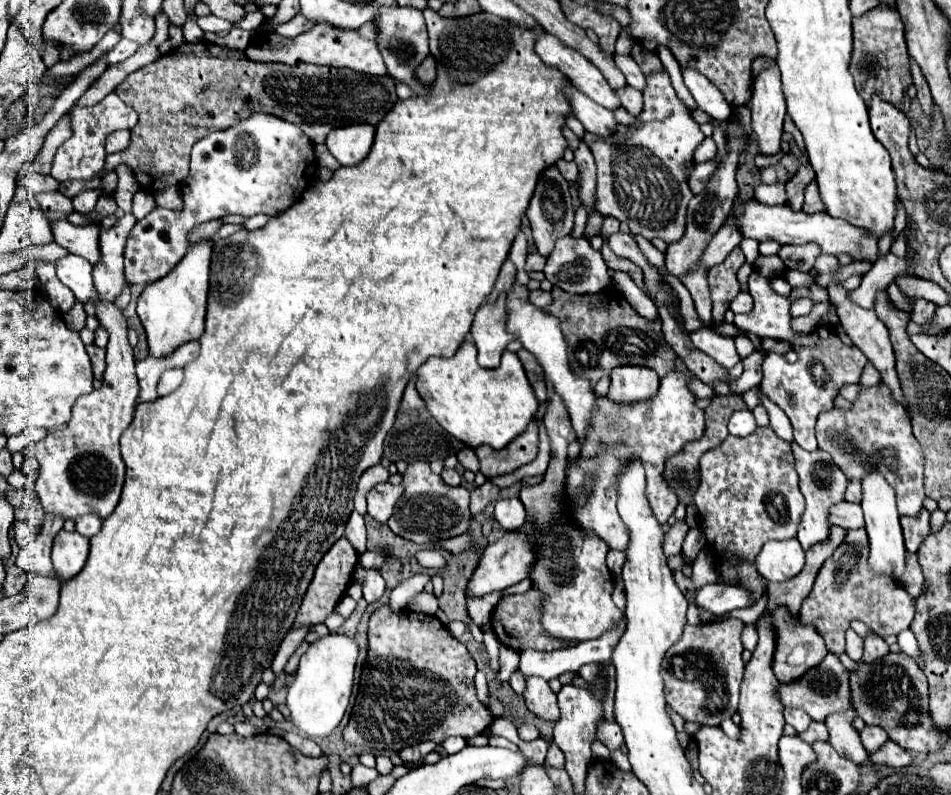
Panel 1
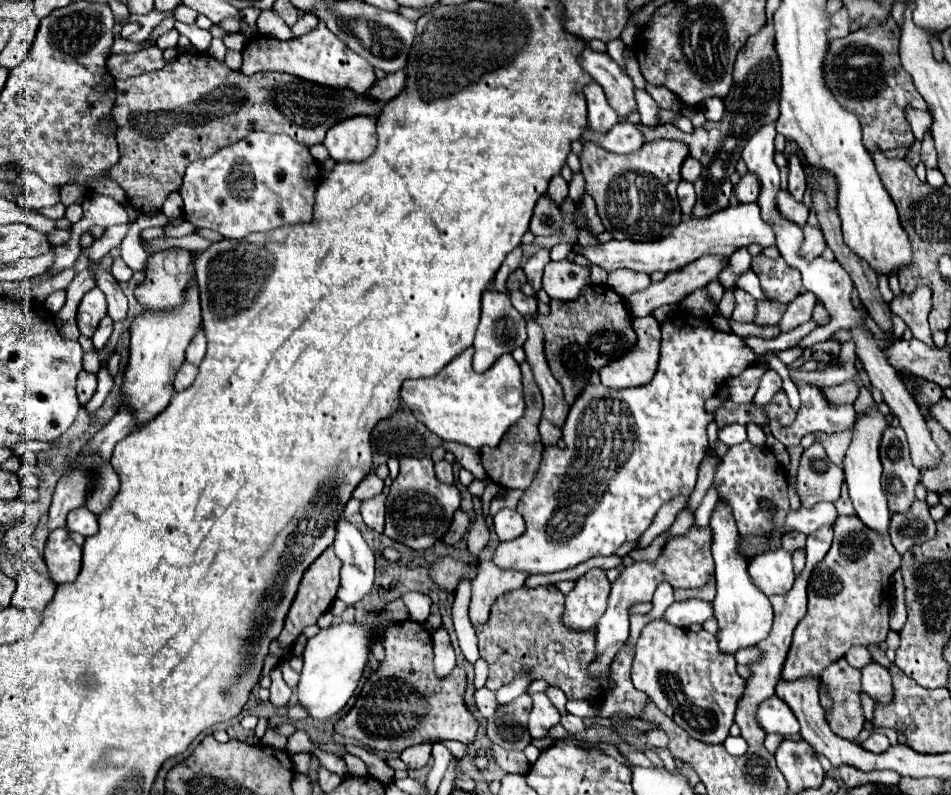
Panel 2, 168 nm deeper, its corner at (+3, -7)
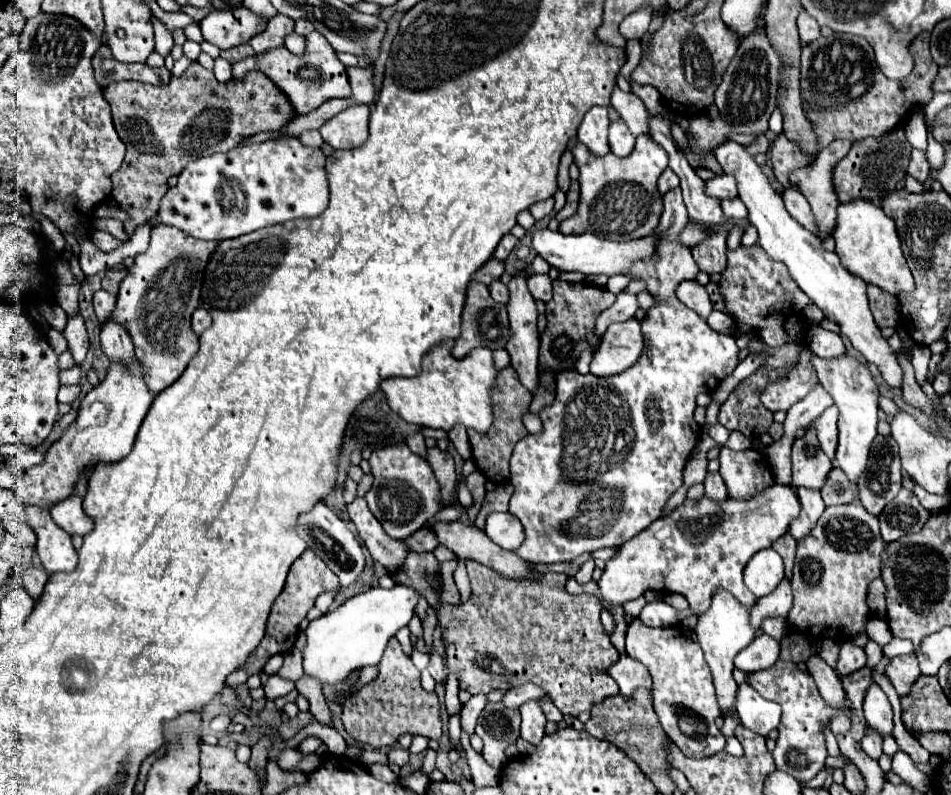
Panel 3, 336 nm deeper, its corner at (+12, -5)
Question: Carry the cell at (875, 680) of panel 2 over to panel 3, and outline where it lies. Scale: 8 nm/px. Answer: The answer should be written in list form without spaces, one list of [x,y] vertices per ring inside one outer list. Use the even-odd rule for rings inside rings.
[[[871,684],[869,692],[865,696],[863,712],[865,712],[869,728],[879,732],[881,736],[893,734],[893,710],[891,710],[891,704],[889,704],[885,692],[877,684]]]

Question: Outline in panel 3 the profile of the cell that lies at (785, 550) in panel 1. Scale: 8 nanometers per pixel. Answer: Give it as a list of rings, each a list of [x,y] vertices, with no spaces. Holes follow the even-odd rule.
[[[773,548],[757,552],[745,566],[745,586],[757,598],[771,594],[781,580],[783,580],[783,560]]]

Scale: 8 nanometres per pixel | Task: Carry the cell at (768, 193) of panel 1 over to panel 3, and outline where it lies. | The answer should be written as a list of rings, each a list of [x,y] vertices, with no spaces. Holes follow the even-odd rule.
[[[791,188],[785,190],[785,192],[783,192],[783,202],[785,202],[787,212],[789,212],[803,228],[819,234],[819,228],[815,226],[815,216],[811,214],[809,202],[807,202],[807,198],[805,198],[801,192],[791,190]]]

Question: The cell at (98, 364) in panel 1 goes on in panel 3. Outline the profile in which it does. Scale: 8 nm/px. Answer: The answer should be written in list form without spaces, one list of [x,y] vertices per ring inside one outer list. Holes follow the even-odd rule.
[[[63,386],[61,390],[59,390],[59,394],[57,394],[57,398],[59,398],[59,402],[67,402],[67,404],[71,404],[71,402],[75,402],[77,398],[79,398],[79,386]]]

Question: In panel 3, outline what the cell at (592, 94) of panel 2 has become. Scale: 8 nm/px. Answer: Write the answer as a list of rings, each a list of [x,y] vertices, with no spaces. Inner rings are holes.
[[[595,106],[585,114],[577,130],[577,140],[585,144],[593,156],[607,156],[611,152],[609,142],[607,142],[607,128],[609,128],[607,108]]]

